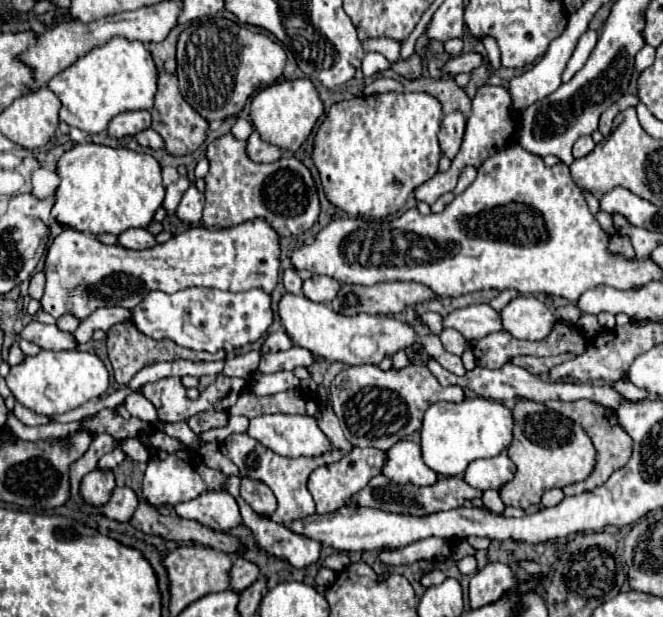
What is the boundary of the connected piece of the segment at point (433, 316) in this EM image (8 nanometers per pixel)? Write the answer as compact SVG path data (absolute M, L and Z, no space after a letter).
M424 312L422 318L424 318L424 322L428 324L428 328L434 334L440 334L440 330L442 330L442 316L440 314L436 314L436 312Z

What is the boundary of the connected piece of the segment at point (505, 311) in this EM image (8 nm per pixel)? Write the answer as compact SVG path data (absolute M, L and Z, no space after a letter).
M518 296L510 300L502 308L500 318L504 330L520 340L542 340L556 324L548 306L534 296Z

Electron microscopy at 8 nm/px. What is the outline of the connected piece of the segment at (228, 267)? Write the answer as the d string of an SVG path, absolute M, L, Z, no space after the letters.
M254 218L222 230L210 230L198 226L178 236L172 236L166 244L160 246L148 250L126 250L122 246L106 246L88 232L64 228L64 232L56 236L48 248L44 272L46 272L46 290L42 296L42 310L52 314L54 318L60 318L62 314L70 312L82 320L100 306L134 308L150 290L176 292L186 286L208 286L208 288L234 290L234 292L262 288L272 294L278 286L278 276L280 276L280 234L266 220Z

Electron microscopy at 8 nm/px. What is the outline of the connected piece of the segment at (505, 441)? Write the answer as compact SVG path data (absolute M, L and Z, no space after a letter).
M472 398L460 404L436 402L424 414L420 428L422 460L442 476L462 476L466 466L478 458L492 458L512 442L512 412L496 400Z

